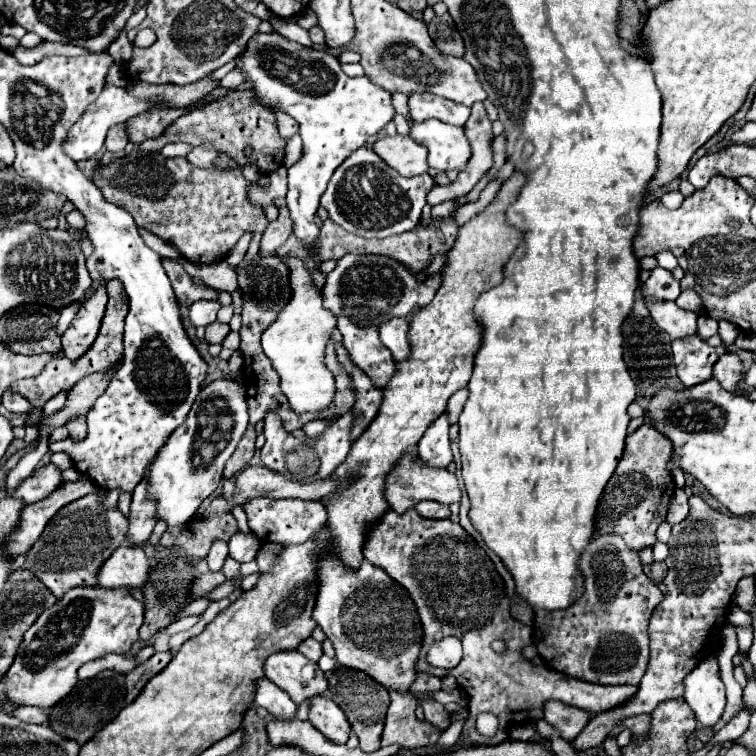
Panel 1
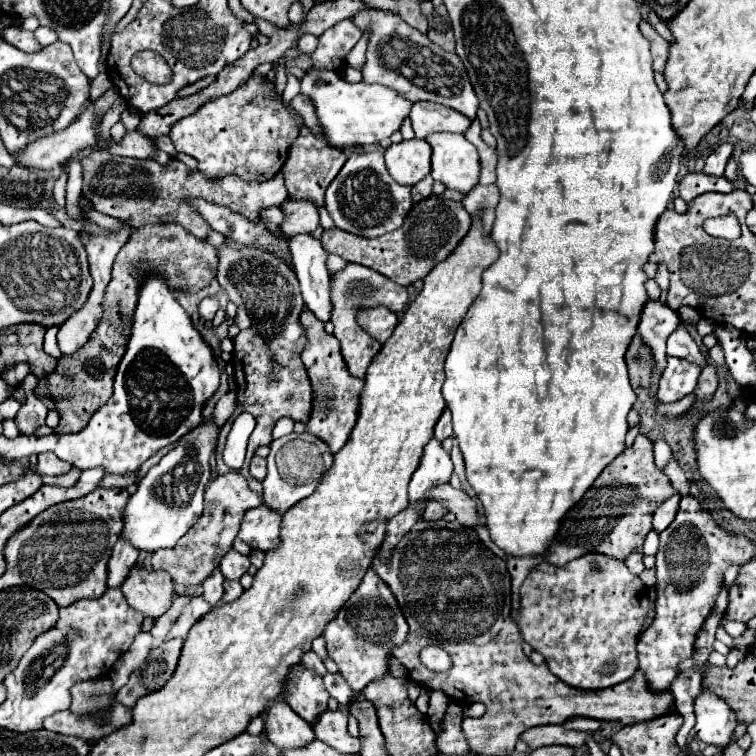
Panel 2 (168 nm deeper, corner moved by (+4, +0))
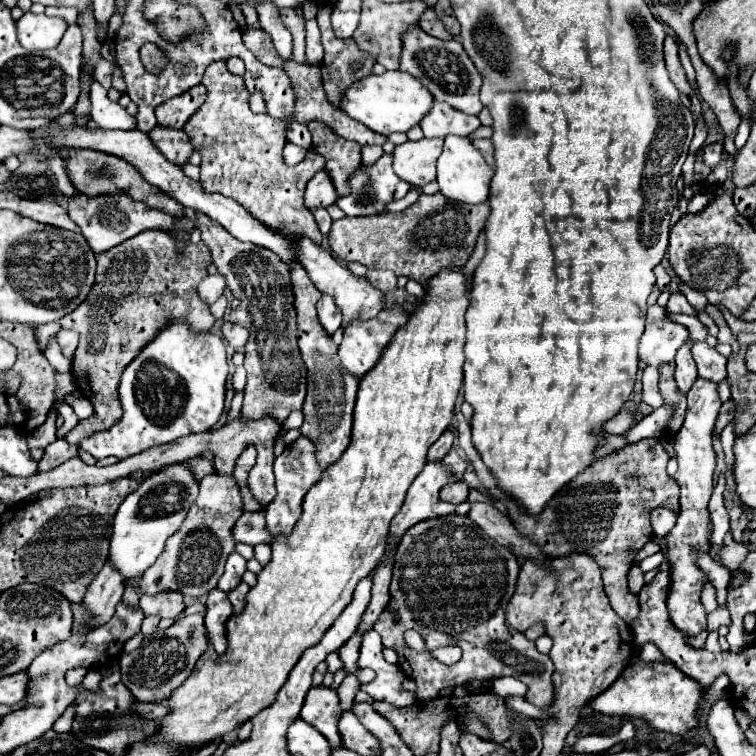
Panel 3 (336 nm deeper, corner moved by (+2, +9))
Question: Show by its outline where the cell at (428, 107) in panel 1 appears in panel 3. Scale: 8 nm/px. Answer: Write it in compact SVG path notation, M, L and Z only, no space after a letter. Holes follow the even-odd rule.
M434 101L434 107L430 115L420 123L424 137L446 137L446 135L458 135L468 137L480 127L480 119L474 115L464 115L446 103Z

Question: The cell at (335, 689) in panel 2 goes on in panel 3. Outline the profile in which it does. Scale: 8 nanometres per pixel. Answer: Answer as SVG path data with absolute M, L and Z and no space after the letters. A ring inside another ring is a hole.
M382 661L382 675L378 675L372 683L362 685L360 689L370 693L376 701L386 701L394 707L410 707L412 703L416 703L416 693L408 693L402 689L402 681L406 675L402 675L402 671L396 665L390 665L386 661Z

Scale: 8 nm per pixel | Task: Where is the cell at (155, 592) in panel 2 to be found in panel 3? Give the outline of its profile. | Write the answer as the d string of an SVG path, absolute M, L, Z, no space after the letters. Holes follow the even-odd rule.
M168 591L166 595L156 595L156 597L142 595L140 609L144 617L158 615L162 619L178 619L182 615L182 609L186 609L186 605L178 591Z

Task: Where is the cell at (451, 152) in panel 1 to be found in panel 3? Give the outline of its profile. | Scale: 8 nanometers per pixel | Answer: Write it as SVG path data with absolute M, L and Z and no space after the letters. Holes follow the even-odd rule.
M448 135L444 141L444 151L436 167L438 167L438 185L444 197L460 201L460 203L470 203L470 205L478 205L488 199L490 181L492 181L494 171L492 167L488 169L488 163L484 161L482 153L466 137Z

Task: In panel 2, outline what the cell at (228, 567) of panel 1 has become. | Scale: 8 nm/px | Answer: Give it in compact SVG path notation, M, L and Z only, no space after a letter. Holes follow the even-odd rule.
M224 580L224 596L222 596L222 604L224 602L232 602L232 600L236 600L240 594L244 592L244 588L242 588L242 584L238 582L238 580Z

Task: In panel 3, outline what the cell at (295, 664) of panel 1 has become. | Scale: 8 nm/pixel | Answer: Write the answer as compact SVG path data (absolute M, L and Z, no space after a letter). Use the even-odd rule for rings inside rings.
M312 687L306 695L306 703L300 713L300 717L306 723L322 731L330 747L342 747L342 739L338 731L340 715L342 715L342 709L340 709L338 697L332 689L326 689L326 687Z

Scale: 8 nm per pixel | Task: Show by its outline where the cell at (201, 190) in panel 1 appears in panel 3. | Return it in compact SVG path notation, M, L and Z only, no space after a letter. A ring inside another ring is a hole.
M70 151L68 155L68 161L66 161L66 171L70 175L70 181L72 185L78 189L78 193L84 193L84 195L104 195L104 193L118 193L120 189L124 189L126 195L130 195L132 199L136 201L146 201L150 207L154 209L160 209L160 211L166 211L174 217L182 217L184 215L184 207L172 199L170 195L158 191L158 187L150 187L142 175L138 175L138 171L134 171L134 167L130 167L130 163L126 163L124 159L118 159L118 157L110 157L106 153L98 153L98 151Z

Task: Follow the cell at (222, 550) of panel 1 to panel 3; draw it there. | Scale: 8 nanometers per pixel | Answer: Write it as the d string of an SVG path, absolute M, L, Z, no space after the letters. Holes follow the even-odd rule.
M214 589L206 597L206 629L208 639L216 653L226 653L226 621L232 617L232 605L228 601L228 595L222 595L222 591Z

